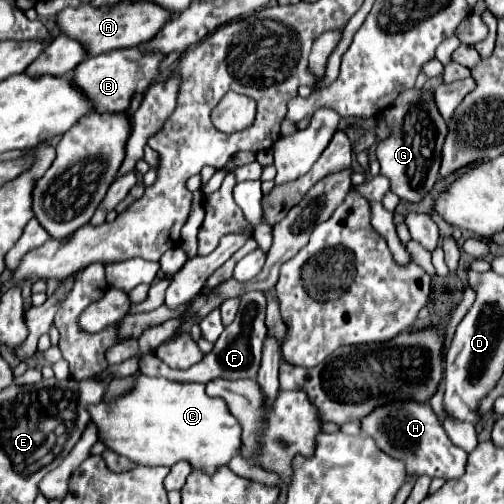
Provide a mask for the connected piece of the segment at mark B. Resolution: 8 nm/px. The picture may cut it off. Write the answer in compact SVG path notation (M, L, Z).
M136 47L116 49L116 51L108 51L104 55L86 57L80 65L76 65L70 71L68 77L74 83L74 87L90 99L94 111L116 113L116 111L128 109L134 93L144 93L152 85L152 81L158 77L158 65L162 59L164 59L164 55L142 53Z

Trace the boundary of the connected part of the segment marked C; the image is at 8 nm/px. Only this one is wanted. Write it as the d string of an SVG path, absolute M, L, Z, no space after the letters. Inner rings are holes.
M136 375L134 385L122 397L106 403L100 401L96 405L88 405L90 421L98 429L98 441L106 445L106 449L128 457L138 465L166 465L172 467L180 459L192 463L194 469L214 471L220 465L226 465L240 447L240 425L234 415L228 411L226 403L216 397L208 397L202 383L176 383L164 377L148 377Z

